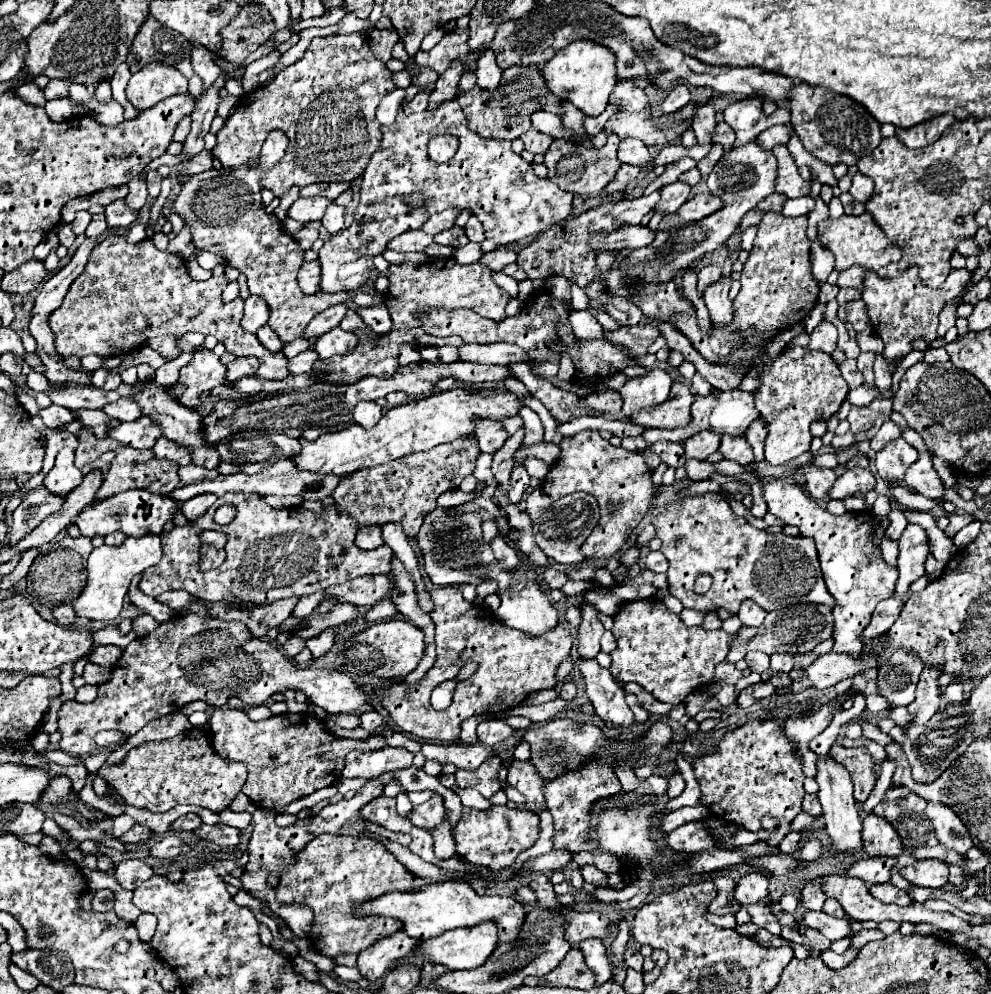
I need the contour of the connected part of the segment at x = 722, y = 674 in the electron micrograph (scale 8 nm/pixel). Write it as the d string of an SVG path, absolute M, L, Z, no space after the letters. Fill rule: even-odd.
M722 662L715 668L715 679L736 685L743 674L732 663Z

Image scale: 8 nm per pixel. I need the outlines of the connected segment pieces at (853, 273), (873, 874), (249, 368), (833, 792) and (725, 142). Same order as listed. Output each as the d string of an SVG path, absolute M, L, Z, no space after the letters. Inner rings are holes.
M852 266L844 272L840 272L840 278L838 278L838 288L858 288L860 290L860 284L862 284L862 276L864 276L864 268L860 266Z
M862 858L858 862L854 862L850 868L846 868L842 872L842 876L850 876L850 878L860 878L864 880L868 886L872 884L884 884L890 878L890 868L896 864L896 858Z
M237 357L234 362L228 364L228 380L236 382L238 378L254 376L259 368L259 361L256 357Z
M818 754L816 756L816 782L818 782L818 800L822 804L822 816L824 816L824 824L826 830L832 838L832 850L834 852L850 852L850 850L860 850L862 848L862 840L860 840L860 832L862 832L862 820L858 816L858 808L856 808L856 800L854 800L854 790L852 790L852 780L848 770L836 762L830 754Z
M726 122L718 124L718 126L716 126L716 132L714 132L714 136L712 136L712 142L724 146L726 150L732 148L732 144L734 144L734 130L732 130Z

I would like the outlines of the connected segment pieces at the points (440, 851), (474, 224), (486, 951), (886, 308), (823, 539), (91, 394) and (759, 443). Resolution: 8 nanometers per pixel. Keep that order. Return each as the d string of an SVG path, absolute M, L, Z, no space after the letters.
M444 820L444 824L440 828L434 828L432 838L434 838L434 854L436 854L436 858L446 860L446 858L456 856L456 844L454 844L454 836L450 832L448 820Z
M472 216L464 228L466 228L468 240L472 240L472 242L484 242L484 228L482 228L482 224L480 224L480 220L476 216Z
M480 924L480 928L458 928L452 932L444 932L436 940L426 940L416 948L416 956L420 960L428 960L432 964L442 964L448 970L472 970L492 954L496 948L496 924Z
M916 268L906 270L902 276L894 280L880 278L876 272L866 272L864 276L864 288L862 288L862 302L866 304L868 316L872 326L878 326L878 336L884 342L884 358L900 358L906 356L912 348L910 342L914 338L926 338L928 342L934 342L936 338L936 328L938 328L938 314L940 310L960 296L962 290L968 288L972 282L972 272L962 268L962 270L952 270L946 278L946 282L940 288L928 288L920 282Z
M770 480L764 486L764 500L768 512L778 516L784 524L792 524L800 530L802 536L808 536L816 542L820 568L828 586L828 592L836 598L834 616L834 652L858 654L862 642L858 636L868 624L876 604L894 594L894 584L898 570L888 566L882 558L880 546L874 544L874 516L870 510L864 512L846 512L842 516L830 514L814 498L808 498L802 488L792 480Z
M76 382L50 384L46 394L54 404L64 406L68 410L102 408L104 404L116 402L120 398L118 390L104 390L104 388L96 388L94 384L76 384Z
M760 416L758 420L754 420L748 430L746 430L746 440L754 450L754 458L756 460L764 460L764 440L768 436L768 422Z

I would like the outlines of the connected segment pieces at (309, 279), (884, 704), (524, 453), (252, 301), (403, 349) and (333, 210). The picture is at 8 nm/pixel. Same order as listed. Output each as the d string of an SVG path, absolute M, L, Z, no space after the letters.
M318 260L304 262L298 272L300 290L304 290L306 294L316 294L320 290L318 284L320 284L320 262Z
M866 696L866 708L874 714L882 714L888 710L888 700L884 696Z
M540 442L540 444L536 444L536 446L531 446L530 448L518 449L514 453L513 459L514 461L521 461L525 458L540 458L546 464L552 464L552 462L558 460L558 456L560 456L560 446Z
M248 296L246 298L246 308L244 308L244 318L240 322L240 326L254 334L260 326L264 326L268 322L268 304L260 298L260 296Z
M407 344L400 346L399 364L401 366L407 366L408 364L415 364L424 360L419 351Z
M330 204L328 212L322 218L322 226L330 232L330 234L338 234L344 228L344 208Z

